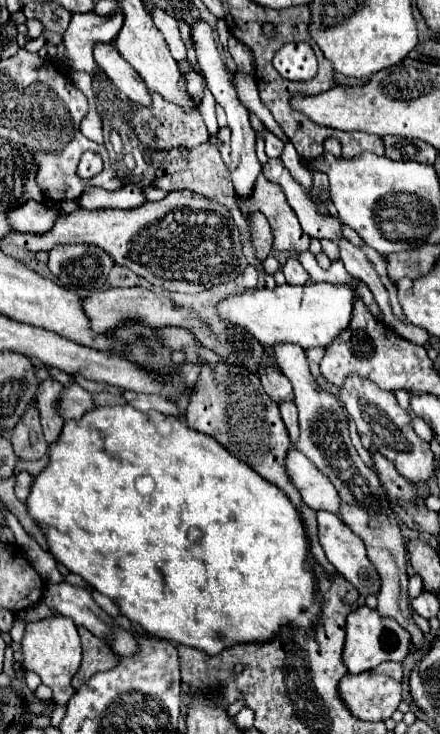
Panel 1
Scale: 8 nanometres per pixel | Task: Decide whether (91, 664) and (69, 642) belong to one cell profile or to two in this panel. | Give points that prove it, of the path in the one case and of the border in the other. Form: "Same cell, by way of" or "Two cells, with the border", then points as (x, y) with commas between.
Two cells, with the border (76, 690), (73, 689), (71, 681), (72, 678), (75, 676), (75, 673), (78, 672), (82, 661), (82, 645), (78, 634), (78, 626)

